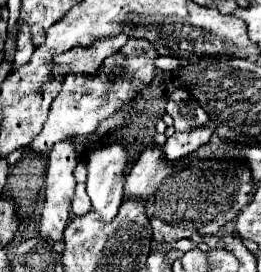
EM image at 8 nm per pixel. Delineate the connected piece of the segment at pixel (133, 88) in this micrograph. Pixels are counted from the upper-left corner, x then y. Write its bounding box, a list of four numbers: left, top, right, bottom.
[31,37,157,153]

